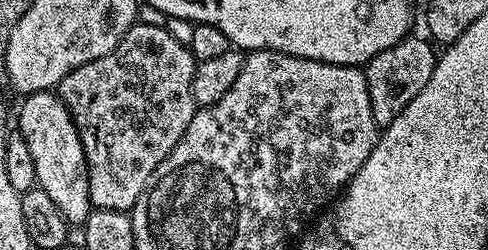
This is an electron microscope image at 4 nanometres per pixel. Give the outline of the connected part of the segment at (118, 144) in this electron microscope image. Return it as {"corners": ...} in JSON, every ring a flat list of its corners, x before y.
{"corners":[[137,21,115,49,106,56,80,65,57,84,56,94,67,105,81,134,94,208,132,212,145,188,152,183,159,164,175,145,179,145,187,125,191,125,195,110,191,81,197,65,188,46,171,37,168,26,156,27]]}

